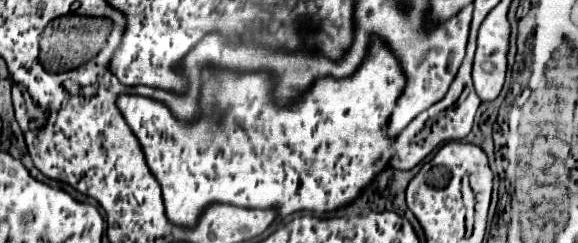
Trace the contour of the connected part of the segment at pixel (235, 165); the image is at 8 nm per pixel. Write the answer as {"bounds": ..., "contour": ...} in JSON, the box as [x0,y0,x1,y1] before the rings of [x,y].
{"bounds":[118,37,406,227],"contour":[[[374,37],[370,55],[352,77],[320,79],[302,101],[290,109],[278,109],[274,105],[274,79],[268,73],[244,73],[226,87],[226,115],[222,119],[224,125],[218,123],[218,127],[214,121],[210,125],[210,119],[206,123],[184,125],[172,117],[164,103],[138,95],[120,95],[118,107],[138,137],[150,171],[162,185],[168,219],[176,225],[192,227],[210,203],[232,203],[256,209],[276,207],[278,219],[302,209],[326,213],[352,203],[360,189],[384,171],[394,153],[394,139],[386,137],[382,129],[392,115],[404,83],[406,79],[398,59]]]}

